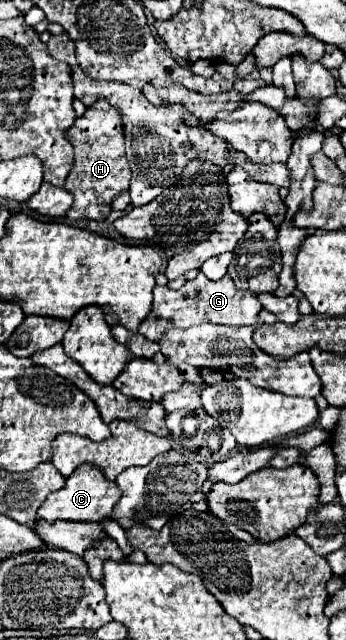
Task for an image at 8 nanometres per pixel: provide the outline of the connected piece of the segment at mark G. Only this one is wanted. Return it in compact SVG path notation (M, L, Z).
M203 272L195 280L189 280L179 290L169 288L155 288L153 290L153 310L141 322L139 332L147 340L159 340L169 328L189 328L201 322L213 324L227 324L227 326L247 326L259 322L261 302L257 300L255 292L243 292L235 288L235 282L225 276L221 280L209 280Z

